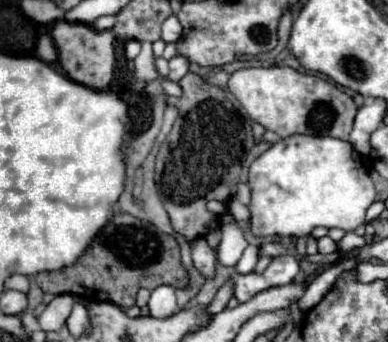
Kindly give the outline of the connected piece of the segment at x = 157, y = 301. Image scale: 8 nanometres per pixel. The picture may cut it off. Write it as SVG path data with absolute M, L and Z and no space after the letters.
M167 285L157 287L151 293L149 309L151 309L151 317L157 317L157 319L167 319L173 313L177 313L179 307L177 307L177 301L175 301L175 289L167 287Z

